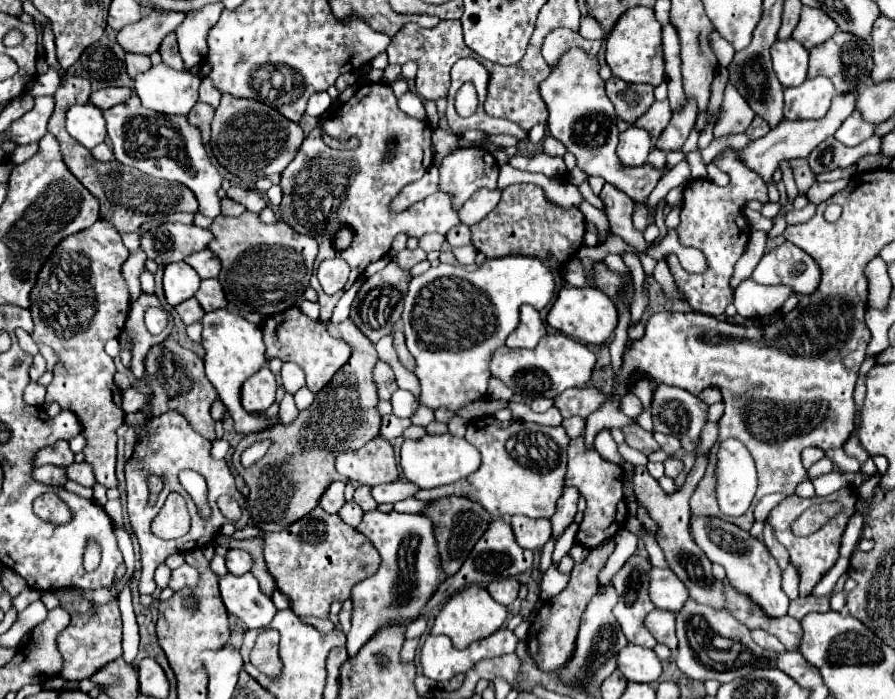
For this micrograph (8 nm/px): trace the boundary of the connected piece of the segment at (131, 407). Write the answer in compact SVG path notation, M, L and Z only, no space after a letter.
M129 388L122 393L123 412L125 416L140 410L147 402L151 400L151 393L146 395L136 392L133 388Z

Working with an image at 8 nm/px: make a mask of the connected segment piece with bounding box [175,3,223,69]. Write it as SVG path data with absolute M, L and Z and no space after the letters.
M213 3L199 11L191 11L187 13L185 21L175 29L185 69L191 69L207 57L207 33L217 23L221 11L223 3Z

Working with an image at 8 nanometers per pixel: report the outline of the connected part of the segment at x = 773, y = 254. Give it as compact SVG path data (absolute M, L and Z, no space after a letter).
M785 241L763 255L751 277L765 285L791 285L797 293L805 295L819 285L819 265L805 251Z

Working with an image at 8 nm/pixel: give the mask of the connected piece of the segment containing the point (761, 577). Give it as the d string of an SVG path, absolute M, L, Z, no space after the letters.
M691 515L689 529L693 535L693 541L703 549L703 553L709 557L709 561L719 563L727 571L727 581L739 589L741 593L749 595L755 603L763 607L763 611L769 617L781 617L787 615L789 597L781 589L781 569L777 561L771 557L769 549L763 545L763 541L751 537L741 527L727 523L719 517L697 517Z

